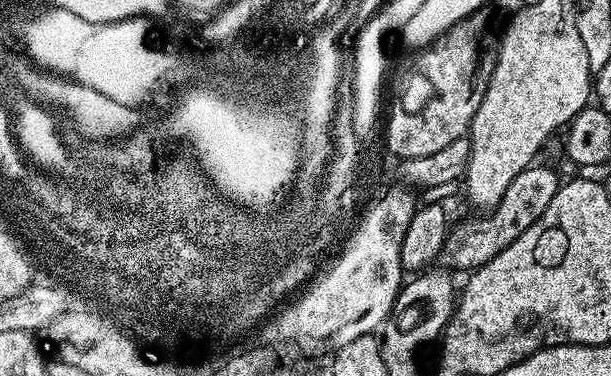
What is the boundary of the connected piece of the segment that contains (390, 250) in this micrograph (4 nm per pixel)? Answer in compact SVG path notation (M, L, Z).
M397 185L394 191L387 192L379 201L377 199L360 216L359 222L344 244L346 247L342 249L341 256L330 265L326 275L318 274L312 280L311 285L306 286L290 302L289 311L286 311L286 316L281 321L276 334L290 337L296 350L300 353L302 351L305 355L325 355L328 351L329 355L336 353L341 347L350 344L356 338L362 338L365 335L372 336L376 332L376 327L378 330L384 324L391 313L397 292L403 286L401 246L403 245L403 233L407 233L407 225L411 225L411 217L415 210L412 194L414 195L412 190Z

